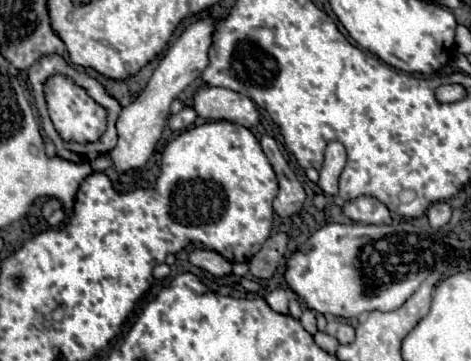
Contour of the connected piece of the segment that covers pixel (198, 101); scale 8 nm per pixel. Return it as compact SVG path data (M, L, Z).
M197 88L191 96L191 108L205 120L227 120L247 128L253 128L259 122L255 104L247 96L227 88Z

